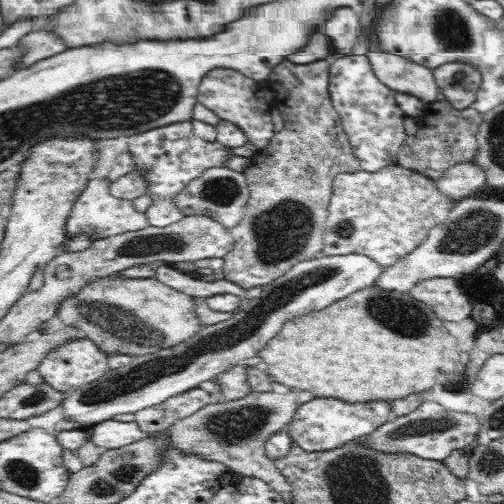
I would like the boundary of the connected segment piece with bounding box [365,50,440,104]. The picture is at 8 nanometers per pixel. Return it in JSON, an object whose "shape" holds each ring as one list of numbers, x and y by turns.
{"shape":[[380,50,365,55,377,79,389,89,416,95,425,104,436,101,440,90,432,69]]}

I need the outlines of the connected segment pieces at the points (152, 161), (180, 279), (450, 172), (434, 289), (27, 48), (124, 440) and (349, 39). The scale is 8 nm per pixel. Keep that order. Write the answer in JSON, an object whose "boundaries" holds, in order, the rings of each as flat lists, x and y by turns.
{"boundaries":[[[190,121,175,122,160,126,159,129,146,130,128,137,128,151,136,159,136,169,146,171,146,190,154,196,154,204,144,212,149,226,165,228,180,222,184,215,170,201,193,178,198,178,205,170,220,167,227,156,232,155,230,148,218,141,210,142,198,138,193,133]],[[155,265,155,277,170,288,189,294,192,297,208,298,214,294,233,294,243,297,247,291,229,280,215,280,206,282,193,275,184,274,172,266]],[[472,161,456,163,436,179,436,186,453,204,470,197,495,200,492,197,492,189,499,188,492,188,485,183,484,168]],[[436,278,418,282,410,290,411,295,427,304,442,321,461,321,470,318,472,304,458,286,458,278]],[[31,31,24,35,13,48,19,51,19,55,10,64,9,74,64,51,61,41,57,40,56,36,49,36,49,33,40,31]],[[113,418,93,424,88,429,89,440,105,449,117,449,146,437,136,421,118,422]],[[349,6,335,8,319,29,320,32,329,35,332,46,340,55,350,54,358,40,360,32,358,11,359,9]]]}

